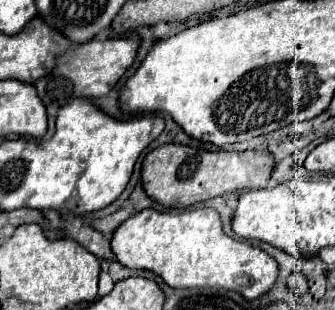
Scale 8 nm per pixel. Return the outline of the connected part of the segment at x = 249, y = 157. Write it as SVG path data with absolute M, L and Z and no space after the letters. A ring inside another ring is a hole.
M166 144L144 158L142 164L142 188L144 192L166 208L188 208L192 204L224 196L236 190L266 188L270 172L274 168L274 156L270 152L208 152L192 146Z

